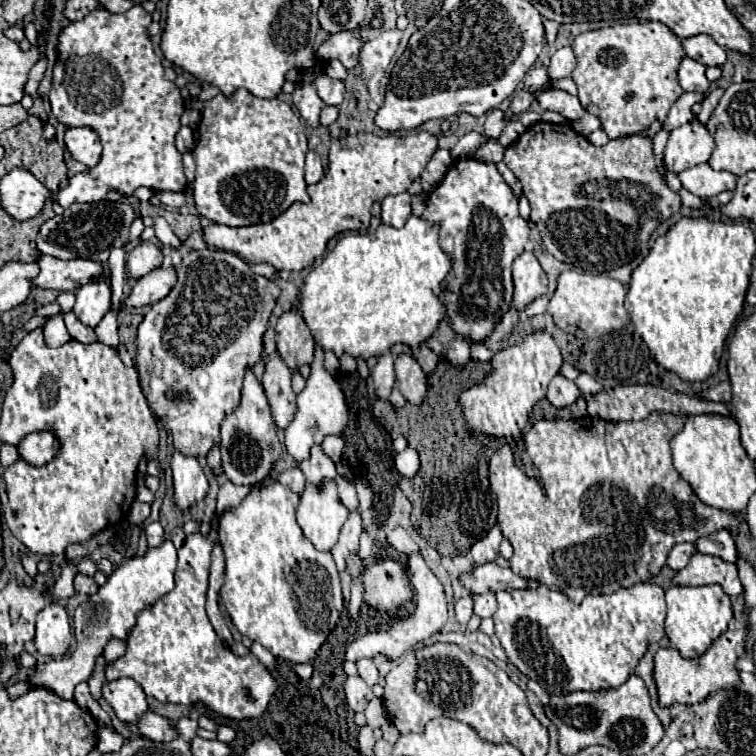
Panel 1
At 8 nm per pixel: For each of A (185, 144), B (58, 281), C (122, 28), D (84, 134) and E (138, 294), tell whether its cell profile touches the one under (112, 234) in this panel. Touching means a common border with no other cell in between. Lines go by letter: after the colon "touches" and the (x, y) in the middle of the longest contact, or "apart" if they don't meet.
A: apart
B: touches (72, 258)
C: touches (85, 203)
D: apart
E: apart

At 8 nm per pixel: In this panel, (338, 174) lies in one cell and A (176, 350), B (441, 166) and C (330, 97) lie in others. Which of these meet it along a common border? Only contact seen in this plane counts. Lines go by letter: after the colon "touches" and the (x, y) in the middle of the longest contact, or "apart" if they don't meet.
A: touches (236, 253)
B: touches (427, 163)
C: apart

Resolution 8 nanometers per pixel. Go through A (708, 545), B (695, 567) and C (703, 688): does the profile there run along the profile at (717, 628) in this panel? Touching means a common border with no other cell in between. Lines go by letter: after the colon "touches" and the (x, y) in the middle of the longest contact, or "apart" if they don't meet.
A: apart
B: touches (706, 584)
C: touches (699, 655)

